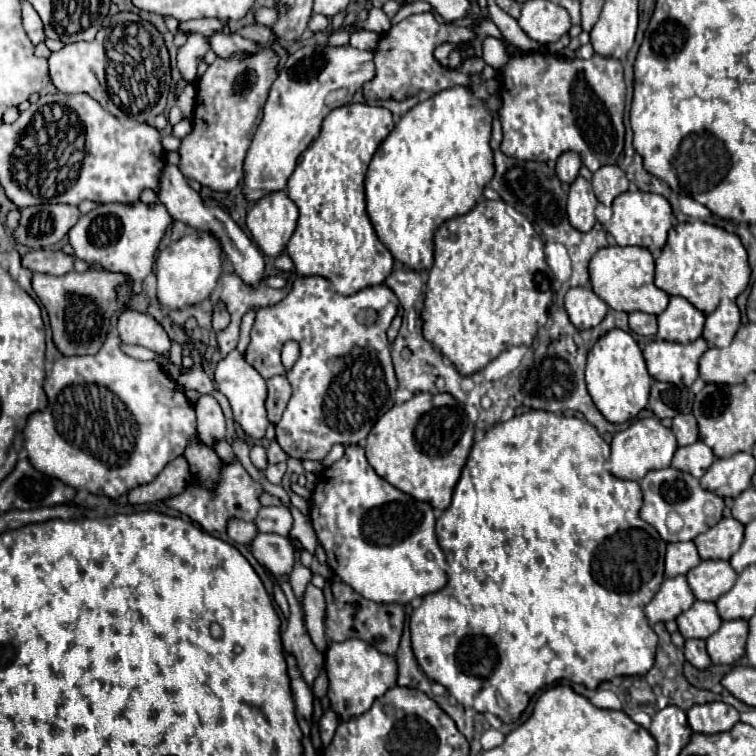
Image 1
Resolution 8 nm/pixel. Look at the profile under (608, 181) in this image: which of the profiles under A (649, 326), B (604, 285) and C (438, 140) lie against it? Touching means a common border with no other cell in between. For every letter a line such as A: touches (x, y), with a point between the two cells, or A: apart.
A: apart
B: apart
C: apart

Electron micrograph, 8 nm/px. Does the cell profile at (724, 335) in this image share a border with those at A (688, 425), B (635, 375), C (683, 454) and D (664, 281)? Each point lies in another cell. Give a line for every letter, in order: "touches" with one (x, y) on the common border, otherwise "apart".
A: apart
B: apart
C: apart
D: touches (719, 302)

